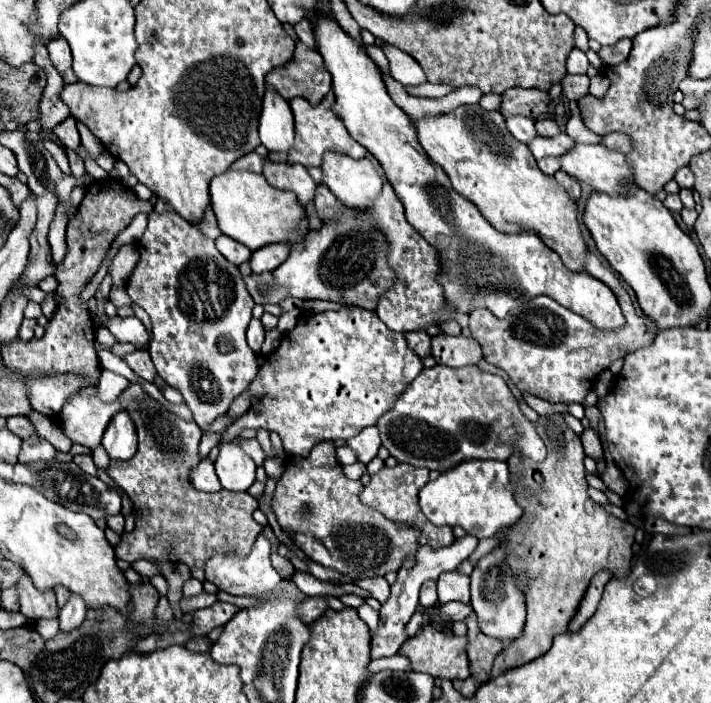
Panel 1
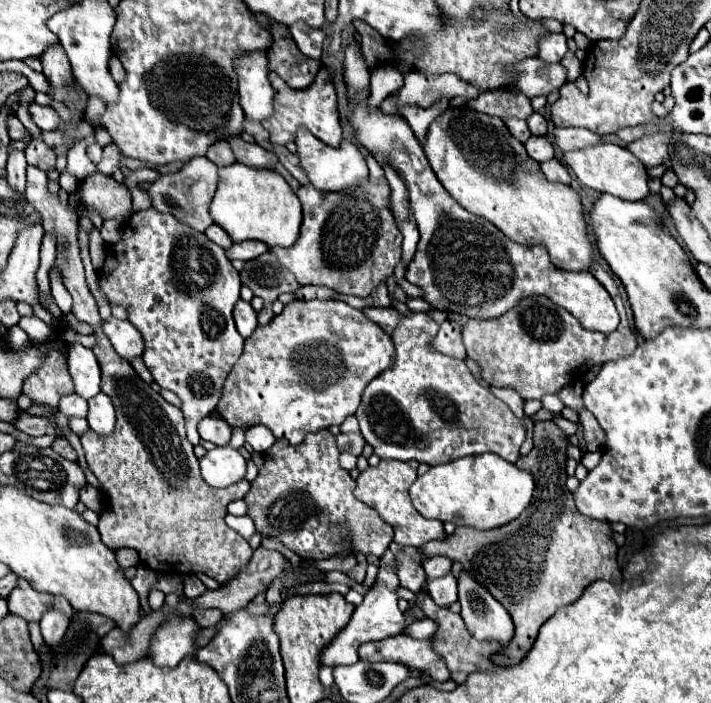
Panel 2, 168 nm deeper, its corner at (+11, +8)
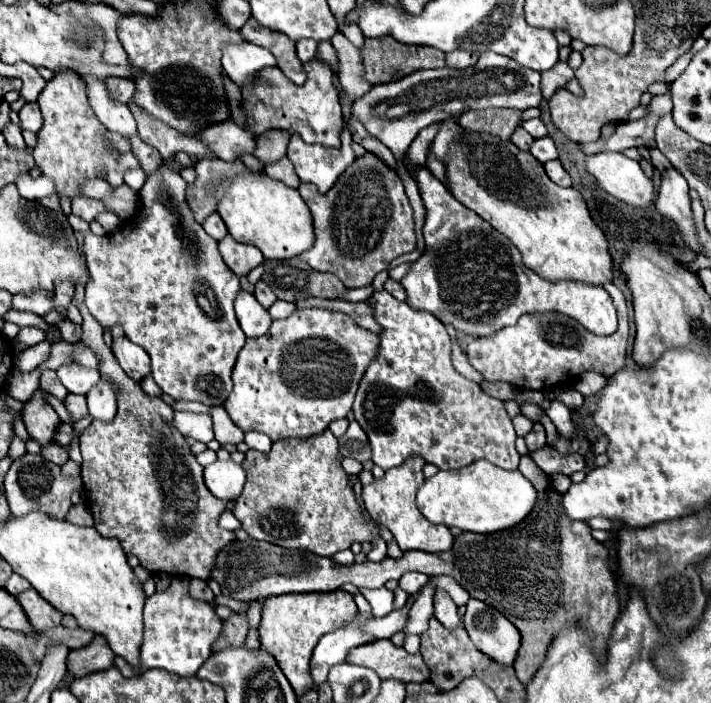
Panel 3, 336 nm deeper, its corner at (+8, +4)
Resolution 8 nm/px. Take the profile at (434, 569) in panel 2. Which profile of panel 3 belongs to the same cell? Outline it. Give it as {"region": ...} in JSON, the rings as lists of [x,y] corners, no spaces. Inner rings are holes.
{"region":[[[426,583],[420,589],[418,599],[414,601],[414,605],[410,609],[408,623],[404,627],[404,633],[406,635],[410,635],[410,633],[422,635],[422,631],[428,629],[428,619],[432,617],[432,603],[434,603],[434,585],[432,583]]]}

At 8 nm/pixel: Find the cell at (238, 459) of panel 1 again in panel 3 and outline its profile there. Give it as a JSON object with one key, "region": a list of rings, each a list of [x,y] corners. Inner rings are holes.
{"region":[[[234,459],[216,461],[204,467],[204,481],[212,495],[234,501],[242,493],[242,487],[246,483],[246,471],[242,463],[236,463]]]}

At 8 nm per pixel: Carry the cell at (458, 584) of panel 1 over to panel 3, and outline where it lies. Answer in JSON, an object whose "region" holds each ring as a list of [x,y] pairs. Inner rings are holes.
{"region":[[[438,589],[436,595],[434,595],[434,617],[436,617],[444,627],[448,627],[448,629],[462,625],[462,619],[460,619],[458,613],[456,613],[456,603],[454,603],[452,597],[450,597],[446,591],[442,591],[442,589]]]}

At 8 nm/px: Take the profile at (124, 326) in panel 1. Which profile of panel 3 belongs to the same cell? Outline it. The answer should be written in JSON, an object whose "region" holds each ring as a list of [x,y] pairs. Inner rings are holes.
{"region":[[[116,337],[112,341],[112,351],[114,351],[120,367],[134,381],[140,381],[142,377],[150,375],[150,357],[148,357],[148,353],[140,345],[134,345],[128,337]]]}

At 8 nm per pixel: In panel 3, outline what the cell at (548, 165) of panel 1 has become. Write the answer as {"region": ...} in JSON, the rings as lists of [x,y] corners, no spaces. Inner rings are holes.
{"region":[[[542,137],[542,139],[536,139],[530,147],[530,153],[540,161],[540,163],[546,163],[546,161],[552,161],[552,159],[558,159],[558,151],[556,151],[556,145],[550,137]]]}

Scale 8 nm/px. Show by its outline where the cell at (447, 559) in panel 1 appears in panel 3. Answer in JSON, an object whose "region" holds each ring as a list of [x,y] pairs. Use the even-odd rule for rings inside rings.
{"region":[[[358,613],[354,621],[350,621],[348,625],[332,631],[320,639],[320,643],[314,647],[314,655],[312,655],[312,663],[310,663],[310,671],[312,671],[312,679],[314,679],[316,687],[326,681],[332,665],[346,663],[350,649],[376,641],[374,635],[364,631],[366,621],[370,621],[370,619],[372,619],[372,613]]]}

